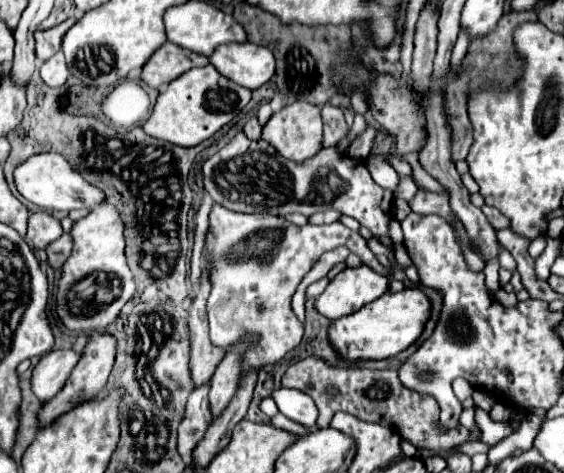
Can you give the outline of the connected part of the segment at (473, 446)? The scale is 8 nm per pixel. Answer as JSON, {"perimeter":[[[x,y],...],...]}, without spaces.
{"perimeter":[[[480,440],[478,442],[466,442],[464,446],[458,448],[458,454],[468,454],[468,456],[474,456],[478,452],[488,452],[490,446],[488,444],[482,444]]]}

